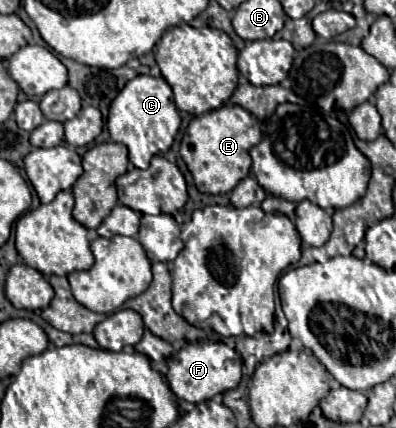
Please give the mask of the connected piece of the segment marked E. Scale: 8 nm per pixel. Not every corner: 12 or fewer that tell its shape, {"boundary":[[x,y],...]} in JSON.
{"boundary":[[235,104],[195,116],[181,158],[205,194],[251,168],[261,124]]}

